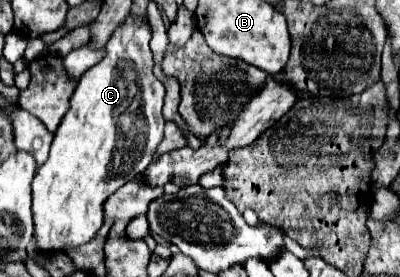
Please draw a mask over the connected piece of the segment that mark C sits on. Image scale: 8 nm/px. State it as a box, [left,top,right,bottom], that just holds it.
[32,18,164,254]

